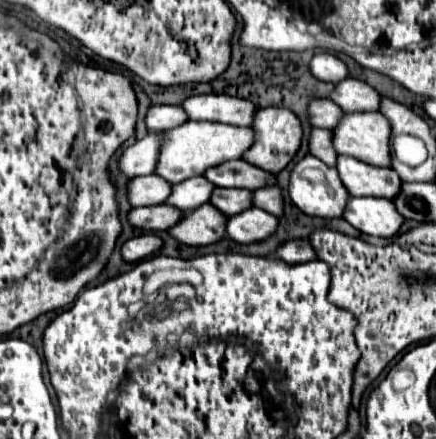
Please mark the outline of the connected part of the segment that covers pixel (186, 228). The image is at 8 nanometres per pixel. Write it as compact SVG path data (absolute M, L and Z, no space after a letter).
M204 204L186 214L182 222L168 230L168 234L188 246L210 246L226 236L226 220L228 216L222 216L216 206Z

